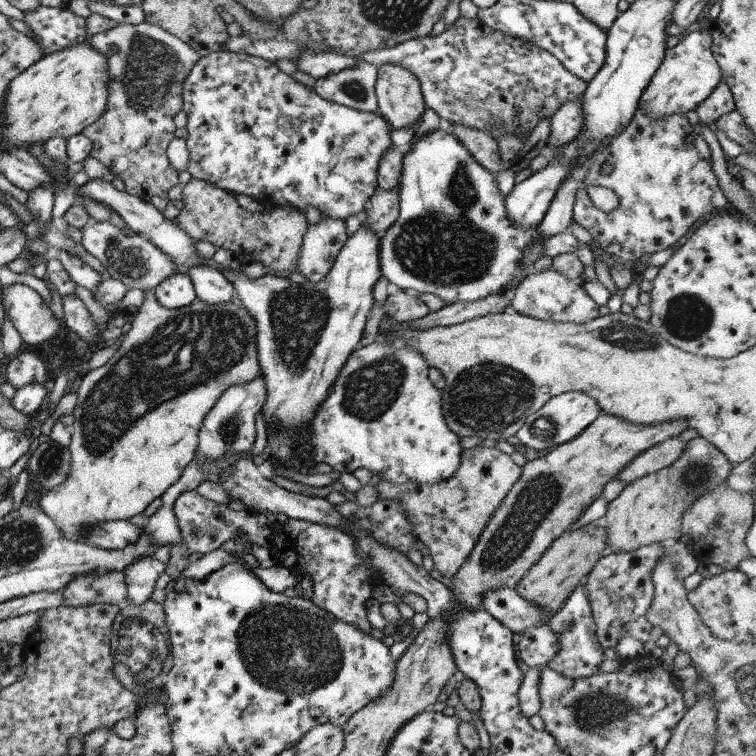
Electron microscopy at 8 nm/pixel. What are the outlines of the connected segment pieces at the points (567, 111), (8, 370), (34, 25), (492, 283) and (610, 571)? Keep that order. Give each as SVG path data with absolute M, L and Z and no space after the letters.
M581 97L577 100L563 102L549 119L549 136L546 146L564 146L571 142L574 136L579 134L583 126L583 114L581 114Z
M21 352L17 358L9 360L5 365L4 376L1 377L1 380L5 380L4 382L17 390L17 388L31 384L31 382L44 384L45 377L45 366L41 358L31 352Z
M39 5L33 12L23 14L23 23L33 32L31 39L41 48L42 56L87 41L85 19L72 14L64 6L49 8Z
M442 125L441 128L423 134L417 142L411 144L411 148L403 150L402 170L399 178L399 202L397 220L389 226L388 230L379 237L379 270L381 275L387 282L394 284L401 291L414 294L435 294L439 300L443 300L446 305L455 302L474 302L475 300L483 299L485 296L501 292L501 288L509 288L510 291L525 278L529 273L525 268L521 268L519 260L523 256L523 248L527 244L533 242L533 238L537 240L537 230L535 228L521 228L517 224L513 224L507 216L505 216L505 206L503 202L504 196L497 190L496 183L493 181L493 174L484 170L472 157L467 150L451 136L449 129Z
M657 543L641 546L641 548L633 550L633 552L607 554L607 556L600 558L586 575L583 580L583 590L587 592L587 602L589 602L589 607L591 608L596 640L603 650L616 647L617 642L622 637L635 638L641 643L651 640L649 633L653 626L645 618L645 612L647 612L647 608L649 608L651 600L653 600L651 572L657 566L657 560L659 560L661 554L663 554L663 548L661 548L661 544L658 545Z

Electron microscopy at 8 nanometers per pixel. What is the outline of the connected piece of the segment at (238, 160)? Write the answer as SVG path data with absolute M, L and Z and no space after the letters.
M223 50L199 57L189 70L189 74L185 76L185 80L183 80L181 98L181 110L187 116L187 124L184 127L187 130L187 137L184 141L188 152L186 171L191 175L191 179L203 180L205 183L216 185L217 188L221 188L221 190L229 192L233 196L246 195L250 198L257 198L259 202L263 198L269 200L269 196L275 194L273 202L276 206L287 204L287 206L293 206L293 208L297 208L303 213L307 210L307 206L311 206L311 208L318 210L322 217L333 218L334 220L345 221L345 218L349 218L354 214L362 215L371 194L377 189L375 186L377 162L383 156L383 152L387 152L389 146L392 146L391 140L389 140L389 124L381 116L377 116L373 112L359 112L351 107L329 102L329 100L317 96L312 89L295 82L289 75L280 72L275 64L259 57L235 54Z

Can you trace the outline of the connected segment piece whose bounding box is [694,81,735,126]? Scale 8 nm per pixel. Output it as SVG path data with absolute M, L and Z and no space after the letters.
M720 81L713 91L705 100L698 106L695 106L695 114L699 118L699 124L709 125L716 123L716 121L723 115L732 112L735 109L733 96L729 88Z

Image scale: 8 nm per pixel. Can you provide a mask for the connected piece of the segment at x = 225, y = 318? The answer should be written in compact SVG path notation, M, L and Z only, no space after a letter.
M143 290L143 304L138 309L129 313L129 320L126 324L124 332L117 342L117 350L115 354L96 370L89 371L79 382L77 388L77 402L73 408L71 415L74 417L73 424L69 427L70 442L69 450L69 472L67 478L53 490L43 492L39 498L38 506L41 511L49 517L55 528L61 532L63 538L67 540L80 540L85 538L85 530L93 524L99 522L113 522L117 520L129 520L130 517L140 514L155 498L163 495L163 492L177 478L181 476L181 472L187 467L187 464L193 459L195 446L197 445L197 432L200 428L203 416L211 410L219 396L233 384L245 384L251 382L253 378L260 376L260 367L256 358L255 344L255 324L253 318L249 316L249 312L245 308L227 302L227 304L215 304L209 306L201 302L201 300L193 300L191 304L183 306L179 309L165 309L161 304L157 303L154 296L154 290Z

